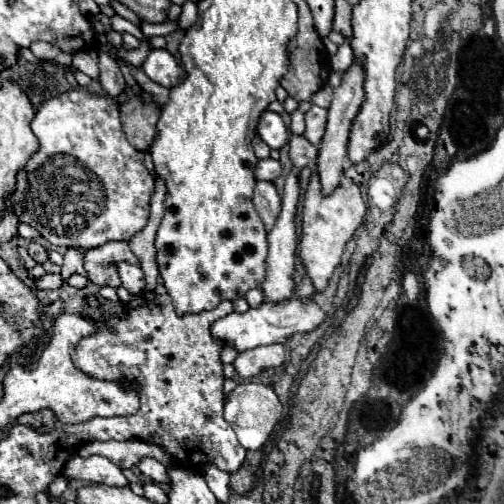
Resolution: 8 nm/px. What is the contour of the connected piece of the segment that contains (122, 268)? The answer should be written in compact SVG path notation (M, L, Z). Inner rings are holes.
M119 263L119 277L121 277L121 285L131 293L131 295L139 295L145 289L145 281L143 281L143 271L137 265L129 265L129 263Z

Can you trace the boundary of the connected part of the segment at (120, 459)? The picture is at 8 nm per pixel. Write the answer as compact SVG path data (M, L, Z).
M89 441L81 445L77 453L83 457L103 455L119 467L133 467L141 457L155 457L165 467L177 463L173 461L173 457L169 457L169 453L165 453L165 449L157 449L157 445L149 445L145 441Z

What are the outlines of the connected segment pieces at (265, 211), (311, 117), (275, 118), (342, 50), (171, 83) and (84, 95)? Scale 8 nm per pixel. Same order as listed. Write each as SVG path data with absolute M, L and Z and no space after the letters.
M257 181L255 183L255 195L253 195L253 205L255 211L259 213L261 221L265 223L265 229L273 229L279 213L281 213L281 197L273 183L267 181Z
M313 105L307 113L305 113L305 133L303 137L313 143L319 145L323 133L325 133L325 121L327 121L327 109Z
M265 111L259 119L259 125L257 125L257 135L271 147L271 149L281 149L287 139L289 139L289 133L287 133L287 127L281 119L281 115L273 113L273 111Z
M349 40L338 46L338 50L330 58L330 65L333 71L345 72L352 64L354 57Z
M153 49L147 55L147 59L143 61L141 69L145 71L145 75L151 81L155 81L167 89L173 89L175 85L179 85L185 79L185 71L179 67L177 59L165 49Z
M71 89L47 99L35 113L31 129L39 139L39 149L29 157L25 169L17 173L15 191L7 197L21 223L37 229L51 245L95 249L111 239L129 241L149 221L149 197L153 177L143 165L141 151L129 145L119 119L119 105L87 89Z

